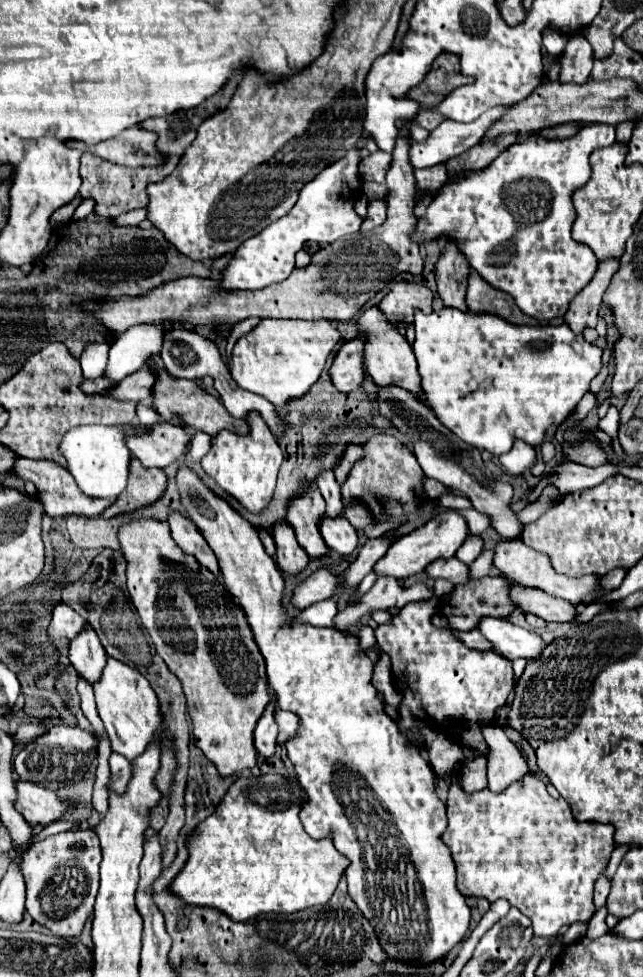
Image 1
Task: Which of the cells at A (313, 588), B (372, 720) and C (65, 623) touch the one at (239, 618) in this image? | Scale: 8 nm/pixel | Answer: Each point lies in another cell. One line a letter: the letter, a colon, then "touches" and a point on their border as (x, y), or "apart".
A: apart
B: touches (252, 633)
C: apart

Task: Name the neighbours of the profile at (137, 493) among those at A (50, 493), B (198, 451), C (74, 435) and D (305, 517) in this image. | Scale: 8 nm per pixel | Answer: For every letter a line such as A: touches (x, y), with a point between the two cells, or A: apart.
A: touches (107, 507)
B: apart
C: touches (127, 477)
D: apart

